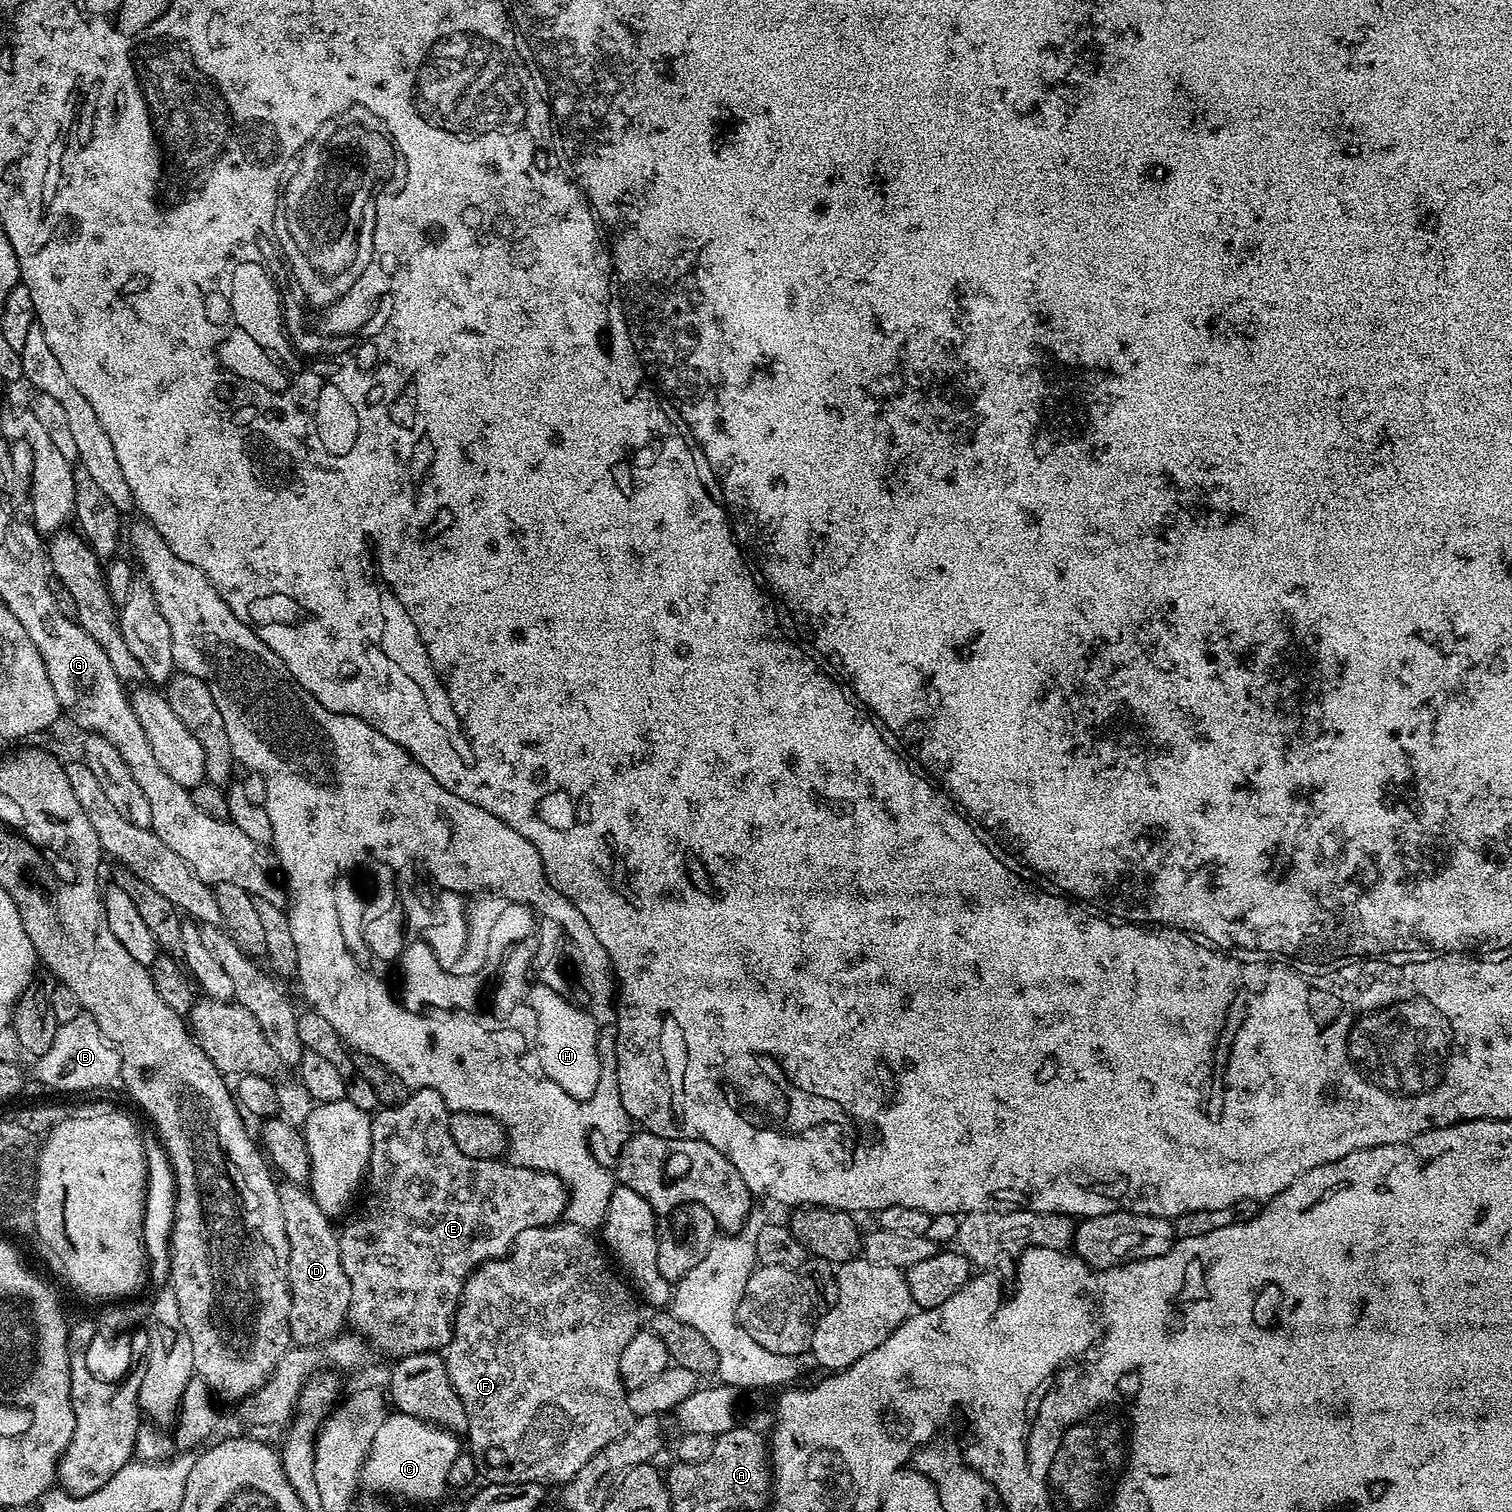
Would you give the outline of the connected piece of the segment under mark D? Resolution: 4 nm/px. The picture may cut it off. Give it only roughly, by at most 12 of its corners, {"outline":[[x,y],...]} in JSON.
{"outline":[[281,1183],[297,1347],[343,1331],[350,1282],[331,1219]]}

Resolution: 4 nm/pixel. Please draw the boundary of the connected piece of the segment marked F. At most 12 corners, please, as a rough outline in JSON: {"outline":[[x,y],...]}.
{"outline":[[571,1222],[464,1283],[479,1475],[563,1486],[634,1417],[637,1297]]}

